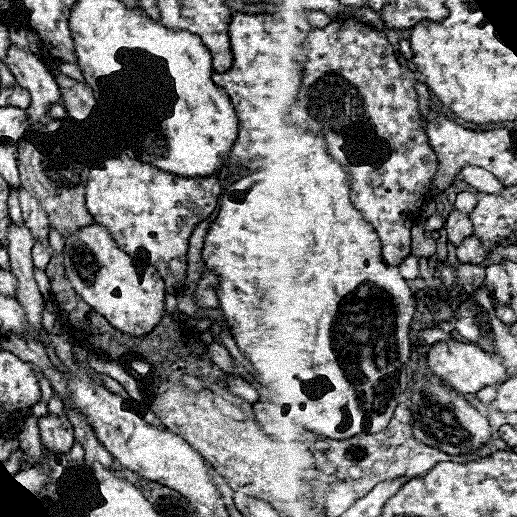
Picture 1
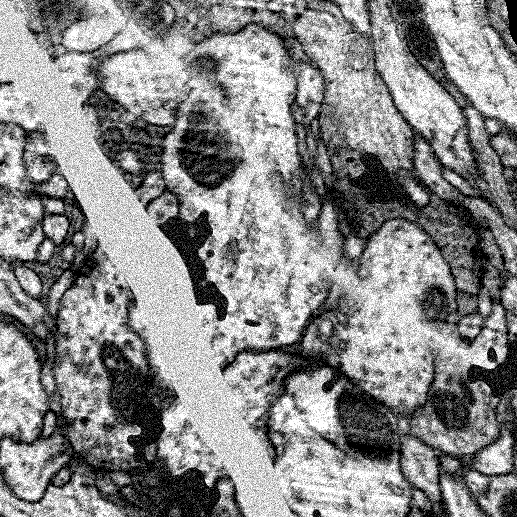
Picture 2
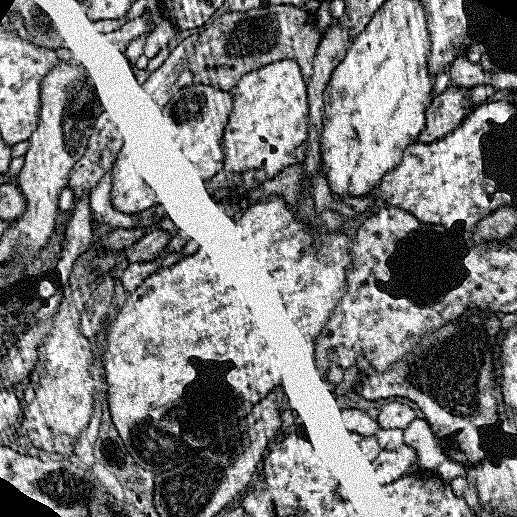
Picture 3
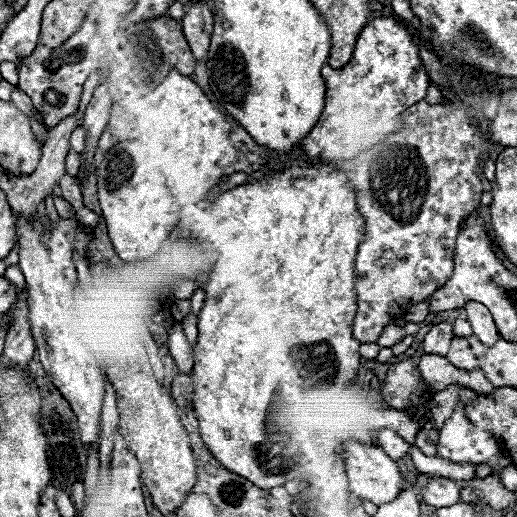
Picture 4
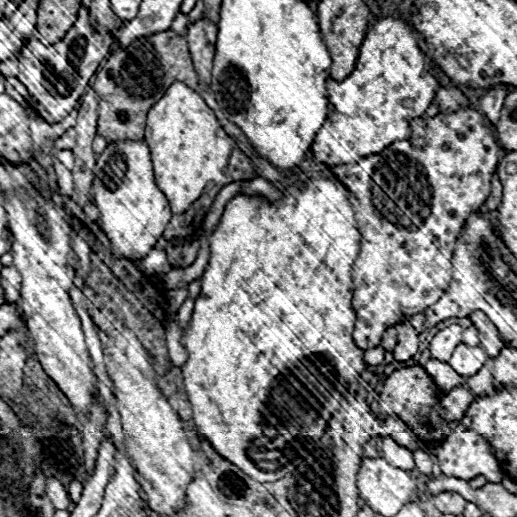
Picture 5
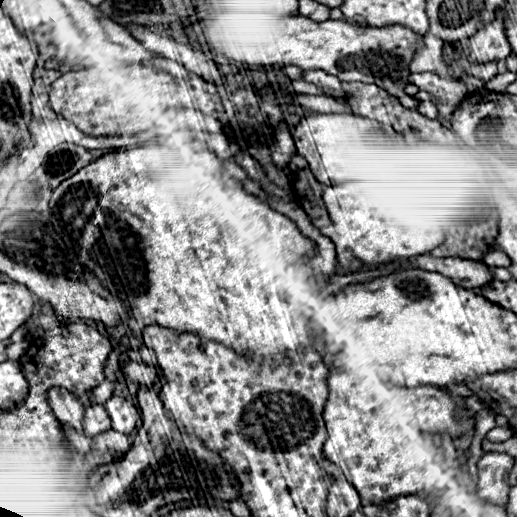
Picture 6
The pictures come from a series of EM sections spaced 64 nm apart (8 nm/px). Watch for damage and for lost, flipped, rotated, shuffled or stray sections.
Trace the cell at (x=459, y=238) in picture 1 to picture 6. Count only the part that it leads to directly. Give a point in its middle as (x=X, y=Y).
(x=122, y=417)

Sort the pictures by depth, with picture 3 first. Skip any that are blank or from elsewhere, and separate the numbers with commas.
3, 6, 5, 4, 1, 2

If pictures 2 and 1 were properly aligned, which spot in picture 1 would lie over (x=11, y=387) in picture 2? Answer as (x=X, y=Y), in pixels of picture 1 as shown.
(x=452, y=72)

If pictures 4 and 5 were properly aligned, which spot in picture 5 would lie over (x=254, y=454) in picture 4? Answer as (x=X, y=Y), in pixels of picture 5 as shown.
(x=251, y=446)

